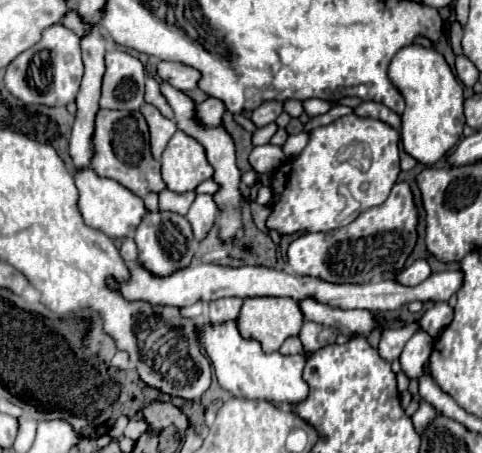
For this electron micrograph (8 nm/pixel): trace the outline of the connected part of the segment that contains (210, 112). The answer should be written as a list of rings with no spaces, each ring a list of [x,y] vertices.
[[[209,98],[201,104],[197,104],[197,118],[205,126],[221,126],[223,124],[223,112],[225,112],[225,106],[217,98]]]

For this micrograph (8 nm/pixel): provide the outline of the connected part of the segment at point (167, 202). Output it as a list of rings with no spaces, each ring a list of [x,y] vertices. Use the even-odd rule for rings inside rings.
[[[165,190],[159,194],[159,208],[161,210],[169,210],[169,212],[177,212],[181,216],[187,214],[189,206],[195,200],[195,192],[185,192],[185,194],[175,194],[171,190]]]

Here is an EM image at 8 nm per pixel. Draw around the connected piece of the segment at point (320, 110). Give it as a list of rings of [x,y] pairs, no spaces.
[[[319,98],[303,100],[303,110],[305,110],[305,114],[309,114],[309,118],[325,114],[329,108],[331,108],[331,102],[327,102],[327,100],[319,100]]]

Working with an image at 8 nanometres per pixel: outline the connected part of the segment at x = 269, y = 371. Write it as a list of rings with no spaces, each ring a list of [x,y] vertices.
[[[235,322],[227,324],[205,324],[201,326],[201,346],[205,348],[211,364],[217,372],[217,380],[223,390],[231,392],[235,398],[247,400],[267,400],[277,404],[301,404],[307,398],[309,386],[303,380],[305,356],[283,356],[279,352],[265,354],[255,340],[243,340]]]

